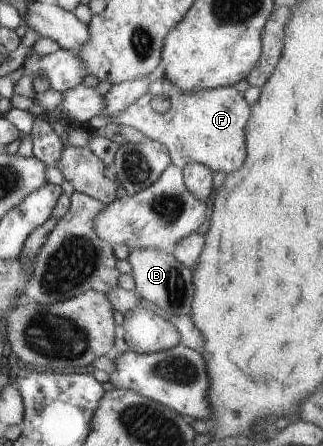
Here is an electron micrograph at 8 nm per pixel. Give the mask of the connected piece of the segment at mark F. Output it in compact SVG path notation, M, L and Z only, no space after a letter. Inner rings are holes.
M166 78L153 81L146 93L131 103L124 112L112 116L112 123L130 125L138 129L150 140L156 140L166 146L171 163L181 170L188 162L198 162L213 172L232 173L242 167L247 149L245 129L250 119L251 109L244 95L234 86L208 88L183 92ZM164 95L170 99L170 108L159 114L150 106L152 99Z

